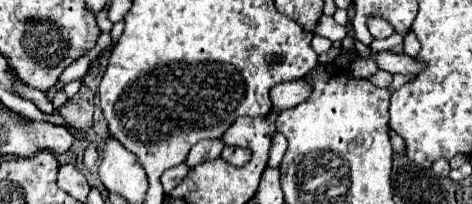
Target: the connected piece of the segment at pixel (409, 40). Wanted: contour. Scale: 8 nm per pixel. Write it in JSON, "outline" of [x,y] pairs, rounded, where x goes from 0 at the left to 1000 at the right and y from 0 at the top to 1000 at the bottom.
{"outline":[[[869,142],[864,162],[856,162],[856,211],[852,211],[852,240],[856,240],[856,260],[860,270],[886,270],[886,250],[890,250],[890,211],[886,211],[886,191],[877,181],[877,152]]]}

